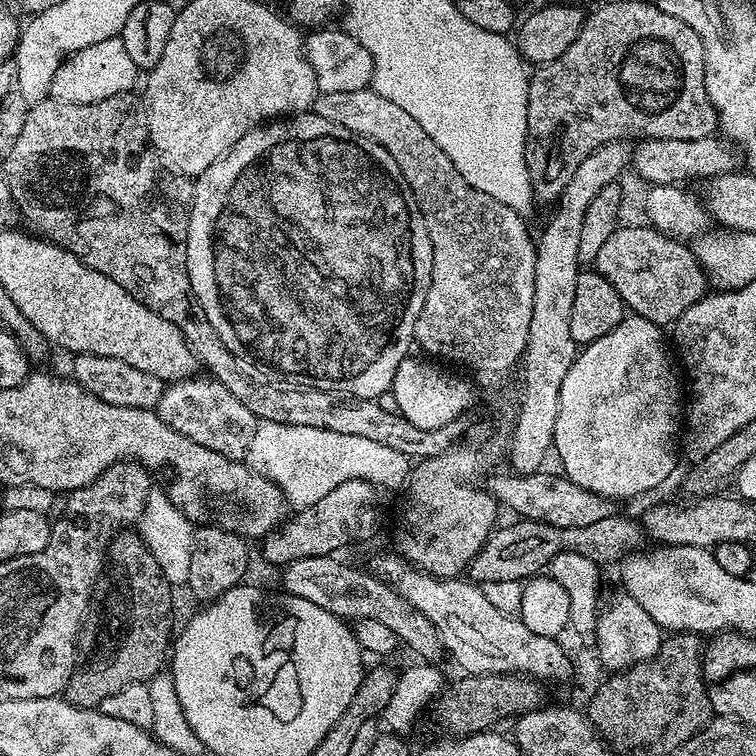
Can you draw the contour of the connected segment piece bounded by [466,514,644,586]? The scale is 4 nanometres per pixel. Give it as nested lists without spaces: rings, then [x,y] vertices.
[[[622,514],[603,518],[595,523],[577,528],[558,528],[536,520],[517,519],[510,526],[501,525],[493,531],[480,552],[472,559],[466,572],[475,583],[481,586],[518,584],[541,573],[560,552],[576,552],[590,558],[598,566],[608,562],[617,563],[625,554],[641,547],[644,532],[641,525],[632,522]]]

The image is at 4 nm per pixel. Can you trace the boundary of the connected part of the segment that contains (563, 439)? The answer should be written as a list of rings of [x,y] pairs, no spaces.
[[[635,314],[625,315],[625,318],[622,322],[618,322],[618,326],[614,326],[614,330],[610,330],[610,334],[602,334],[602,338],[598,338],[594,342],[590,342],[589,344],[583,345],[576,353],[576,361],[572,363],[570,366],[570,370],[566,370],[566,378],[562,378],[562,390],[558,394],[558,422],[554,422],[554,434],[552,435],[552,446],[554,449],[554,456],[557,456],[560,459],[560,464],[562,467],[563,475],[567,476],[570,482],[576,483],[578,486],[582,487],[582,489],[586,491],[590,491],[595,495],[605,496],[605,498],[609,498],[611,500],[621,500],[620,498],[628,498],[630,496],[640,496],[643,492],[648,492],[651,488],[656,488],[659,484],[664,484],[668,479],[672,476],[672,471],[676,468],[676,452],[678,456],[678,449],[682,444],[682,396],[680,400],[680,384],[682,388],[682,380],[678,375],[676,377],[676,372],[672,369],[672,360],[673,357],[670,355],[668,357],[668,352],[664,349],[664,336],[662,333],[661,325],[655,324],[654,322],[650,322],[646,318],[642,318],[641,316]]]

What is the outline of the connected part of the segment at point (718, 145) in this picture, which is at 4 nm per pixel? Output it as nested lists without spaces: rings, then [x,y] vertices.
[[[716,134],[707,136],[706,138],[690,138],[689,140],[683,140],[682,138],[650,140],[644,138],[633,147],[630,168],[631,171],[636,171],[637,174],[645,180],[645,185],[655,186],[658,184],[674,184],[680,186],[685,182],[688,182],[684,180],[701,180],[701,182],[704,182],[711,177],[721,176],[722,174],[731,172],[737,167],[736,160],[738,164],[737,149],[733,147],[729,141]]]

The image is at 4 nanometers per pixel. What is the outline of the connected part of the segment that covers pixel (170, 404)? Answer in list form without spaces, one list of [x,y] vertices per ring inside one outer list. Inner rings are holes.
[[[196,374],[191,379],[169,383],[160,395],[158,411],[162,422],[178,434],[206,446],[231,460],[243,461],[248,454],[248,447],[254,438],[257,418],[208,374]]]

